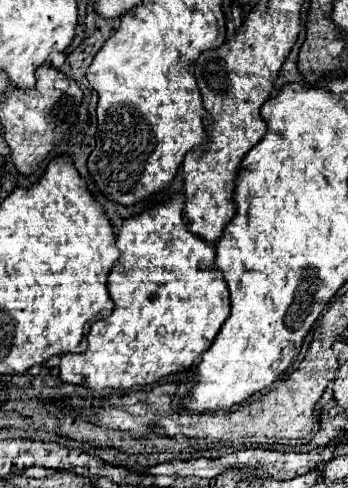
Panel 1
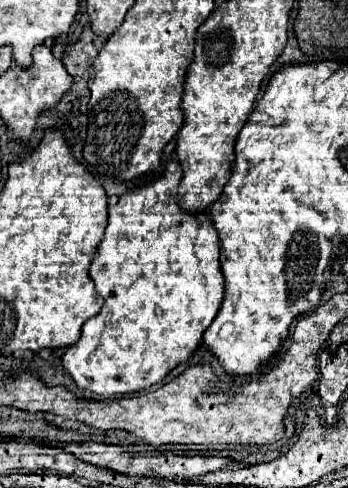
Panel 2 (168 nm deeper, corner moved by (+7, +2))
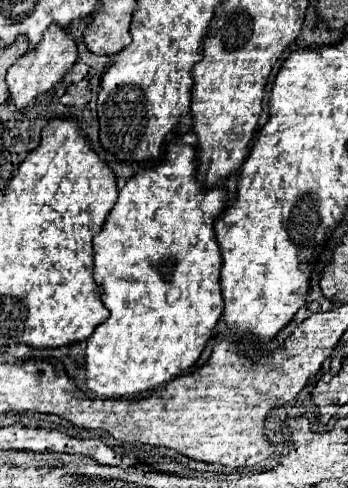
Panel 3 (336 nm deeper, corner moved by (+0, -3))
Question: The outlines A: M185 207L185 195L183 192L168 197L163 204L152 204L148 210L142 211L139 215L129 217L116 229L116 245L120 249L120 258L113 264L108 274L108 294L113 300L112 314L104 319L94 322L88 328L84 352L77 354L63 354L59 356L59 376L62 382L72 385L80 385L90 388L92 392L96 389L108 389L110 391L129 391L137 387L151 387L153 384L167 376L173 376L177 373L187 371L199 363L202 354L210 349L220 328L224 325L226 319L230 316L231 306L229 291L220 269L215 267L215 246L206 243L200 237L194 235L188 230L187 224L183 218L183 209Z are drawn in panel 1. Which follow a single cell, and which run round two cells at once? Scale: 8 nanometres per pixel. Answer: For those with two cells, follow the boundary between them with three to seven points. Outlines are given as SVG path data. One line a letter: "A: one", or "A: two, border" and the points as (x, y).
A: one

